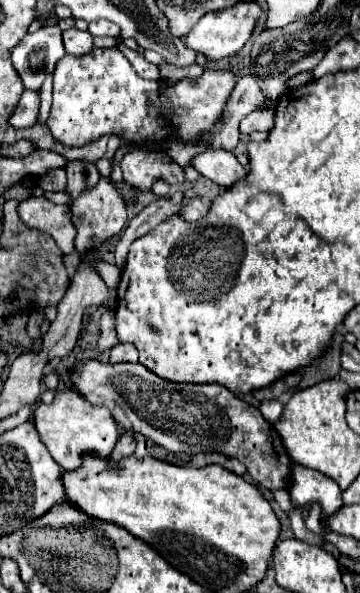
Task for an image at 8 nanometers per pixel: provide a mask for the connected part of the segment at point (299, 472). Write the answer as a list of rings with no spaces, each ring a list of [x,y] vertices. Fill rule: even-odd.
[[[300,464],[292,466],[292,482],[288,492],[292,502],[298,506],[310,506],[312,502],[318,502],[322,508],[320,520],[328,520],[336,510],[344,506],[342,490],[332,478],[316,470],[308,470]]]

